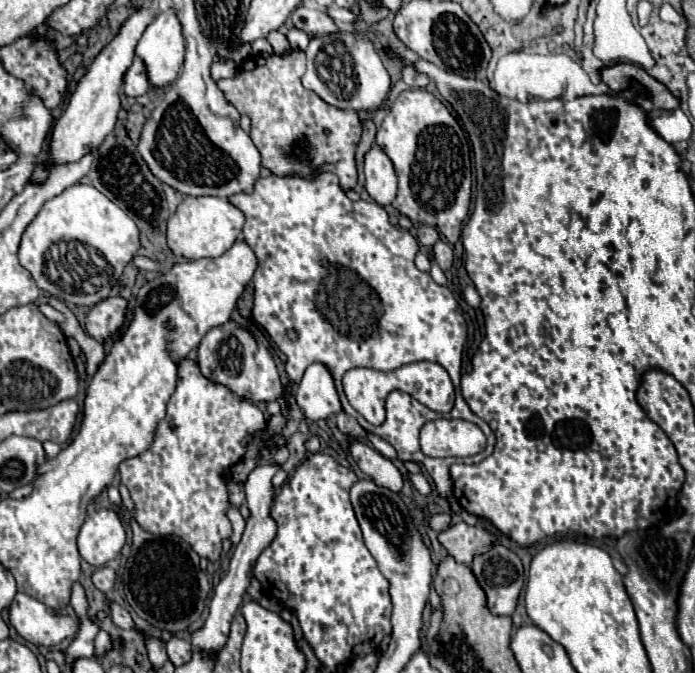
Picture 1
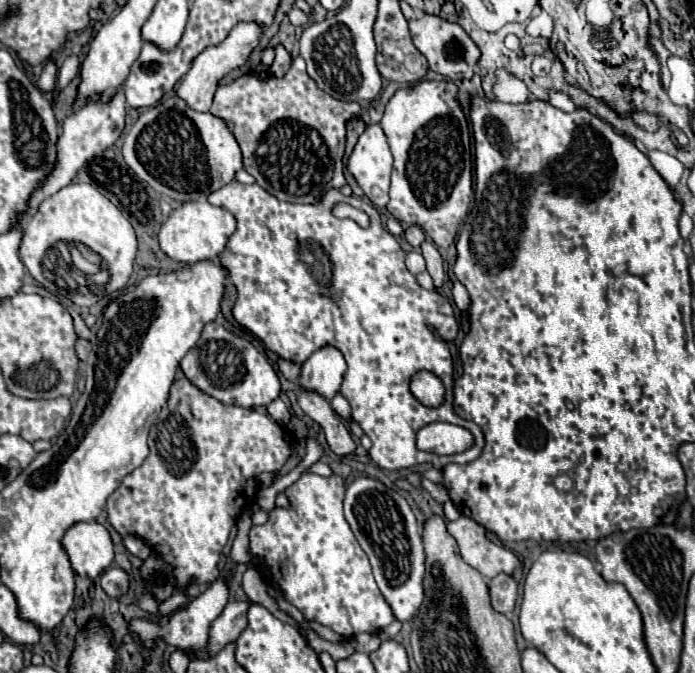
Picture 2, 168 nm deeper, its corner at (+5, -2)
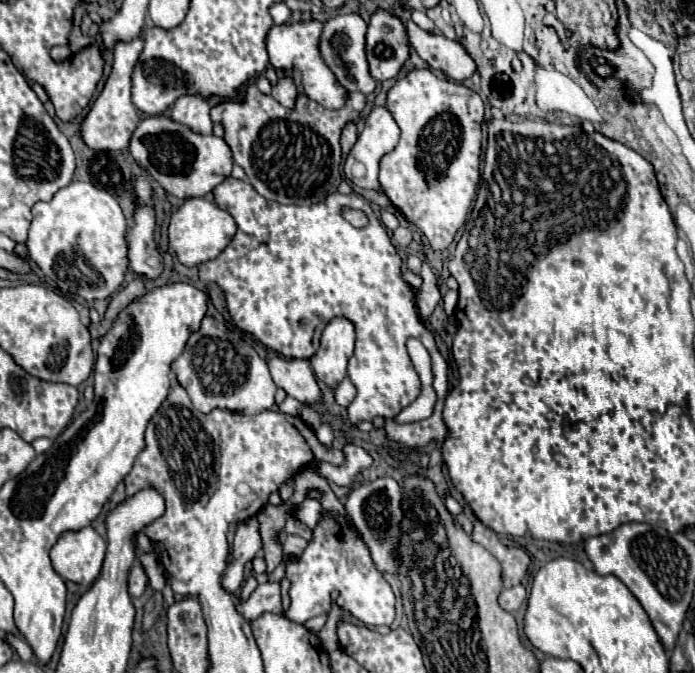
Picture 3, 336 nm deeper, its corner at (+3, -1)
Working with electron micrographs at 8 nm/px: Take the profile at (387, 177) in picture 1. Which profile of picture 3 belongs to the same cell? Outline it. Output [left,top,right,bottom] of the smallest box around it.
[345,107,399,193]

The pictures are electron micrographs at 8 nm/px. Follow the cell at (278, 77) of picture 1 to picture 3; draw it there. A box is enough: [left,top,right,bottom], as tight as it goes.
[211,85,365,205]

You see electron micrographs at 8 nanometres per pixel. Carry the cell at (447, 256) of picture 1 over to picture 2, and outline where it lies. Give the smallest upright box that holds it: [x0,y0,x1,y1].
[421,238,445,290]

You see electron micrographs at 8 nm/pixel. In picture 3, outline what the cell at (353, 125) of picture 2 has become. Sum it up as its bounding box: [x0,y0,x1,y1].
[341,123,357,149]

